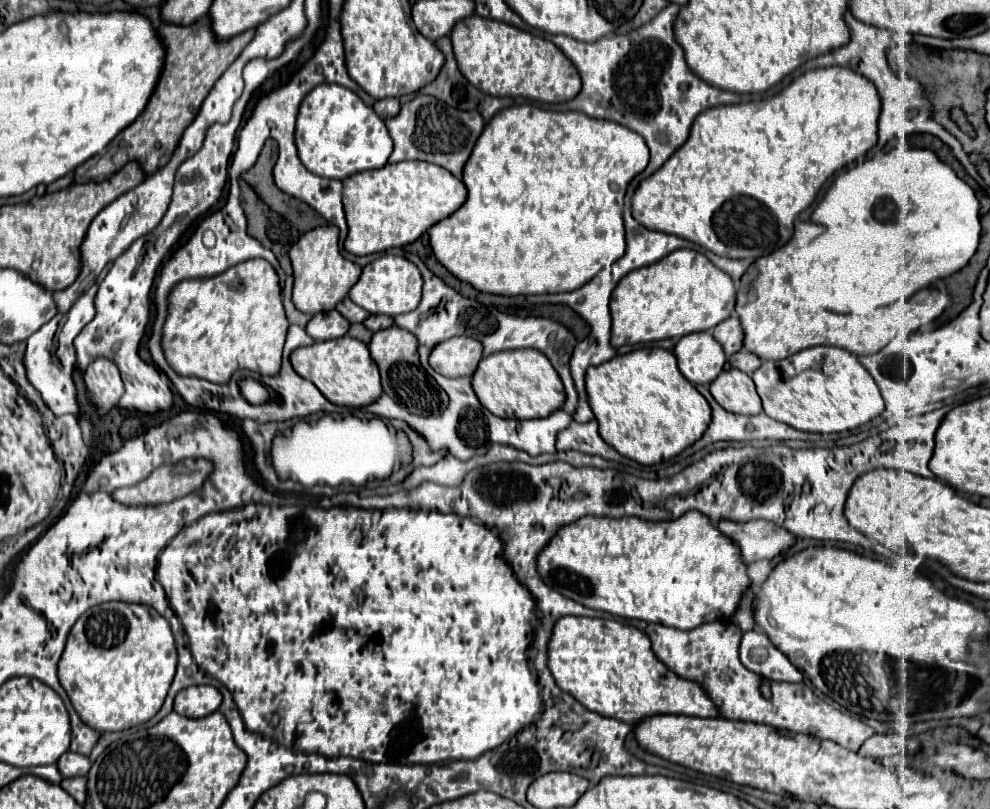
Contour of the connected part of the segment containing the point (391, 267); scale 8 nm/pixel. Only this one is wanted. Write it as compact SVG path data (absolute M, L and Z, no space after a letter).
M382 256L362 268L360 280L350 288L348 298L362 306L370 314L404 314L420 304L422 296L422 276L418 268L402 256Z

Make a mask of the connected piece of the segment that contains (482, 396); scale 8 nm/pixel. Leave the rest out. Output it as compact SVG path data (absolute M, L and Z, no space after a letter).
M534 348L506 350L482 358L472 376L472 388L480 404L494 416L516 420L550 416L552 412L560 410L566 400L560 376L556 374L548 358L544 358L544 354Z

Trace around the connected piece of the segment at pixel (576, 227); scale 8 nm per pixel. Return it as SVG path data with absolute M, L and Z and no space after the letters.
M532 104L510 106L506 110L500 110L492 118L492 122L484 126L480 138L476 140L476 146L472 148L472 154L468 162L464 164L464 174L462 174L462 182L468 190L466 202L452 216L432 226L432 230L428 232L430 248L434 256L438 258L438 262L448 272L452 272L458 280L468 282L480 292L516 296L516 294L548 294L548 292L576 290L584 286L588 280L592 280L606 264L610 266L620 256L624 256L626 242L624 242L624 220L622 220L622 196L626 194L630 180L636 174L640 174L646 168L646 164L648 164L648 146L644 138L640 138L640 134L628 130L626 126L620 126L608 120L588 118L586 114L580 114L580 112L552 112L552 110L542 110L538 106L532 106Z

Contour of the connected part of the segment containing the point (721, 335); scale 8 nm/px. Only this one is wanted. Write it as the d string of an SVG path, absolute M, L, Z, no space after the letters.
M730 314L724 322L720 322L718 326L714 326L712 328L712 336L722 344L726 356L738 352L742 348L742 340L744 340L738 316Z

